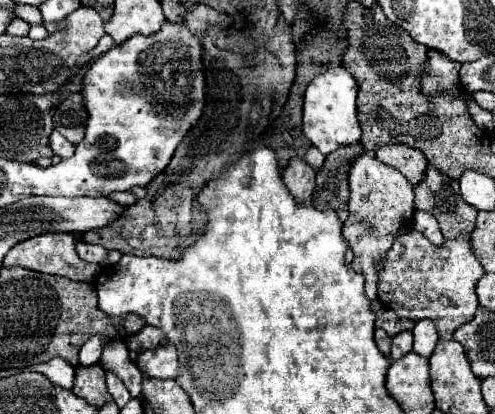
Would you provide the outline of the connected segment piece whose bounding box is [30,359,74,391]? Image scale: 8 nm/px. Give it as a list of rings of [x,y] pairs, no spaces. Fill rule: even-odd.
[[[50,359],[50,361],[46,361],[46,363],[32,365],[30,371],[42,373],[42,375],[46,375],[56,387],[62,387],[62,389],[72,391],[72,383],[74,383],[74,367],[72,367],[66,359]]]

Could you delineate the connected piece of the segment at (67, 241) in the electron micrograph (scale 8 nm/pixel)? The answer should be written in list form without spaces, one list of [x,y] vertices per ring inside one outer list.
[[[46,233],[46,235],[38,235],[34,239],[14,245],[14,249],[4,257],[4,265],[6,267],[26,267],[26,269],[38,271],[38,273],[62,275],[72,281],[94,281],[100,271],[98,265],[88,265],[86,261],[82,261],[78,257],[76,239],[74,239],[74,235],[66,235],[66,233]]]

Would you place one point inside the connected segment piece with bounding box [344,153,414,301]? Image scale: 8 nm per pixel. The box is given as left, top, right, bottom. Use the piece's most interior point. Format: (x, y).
(381, 205)

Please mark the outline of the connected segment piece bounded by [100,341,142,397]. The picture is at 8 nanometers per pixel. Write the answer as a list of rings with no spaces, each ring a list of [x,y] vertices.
[[[114,341],[102,351],[100,365],[106,371],[114,371],[124,385],[128,387],[132,397],[140,397],[140,387],[142,387],[142,373],[140,369],[128,359],[128,349],[122,341]]]

